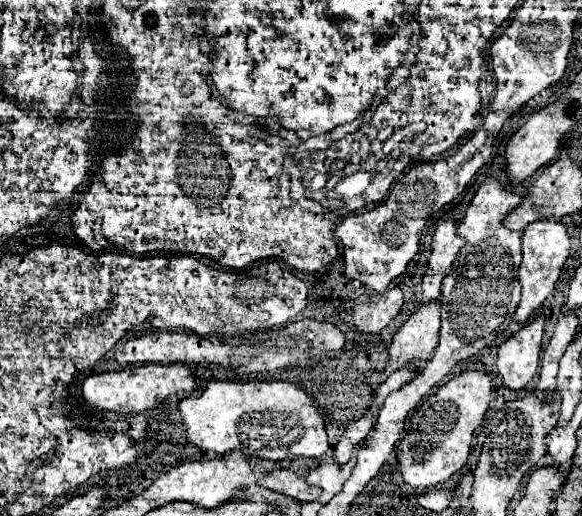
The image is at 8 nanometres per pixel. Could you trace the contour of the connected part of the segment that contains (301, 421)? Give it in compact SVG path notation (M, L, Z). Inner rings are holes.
M288 380L268 382L212 382L200 396L180 402L186 436L202 450L226 454L242 450L250 458L284 460L294 456L320 458L330 448L326 418L314 398ZM244 390L244 396L240 394Z

